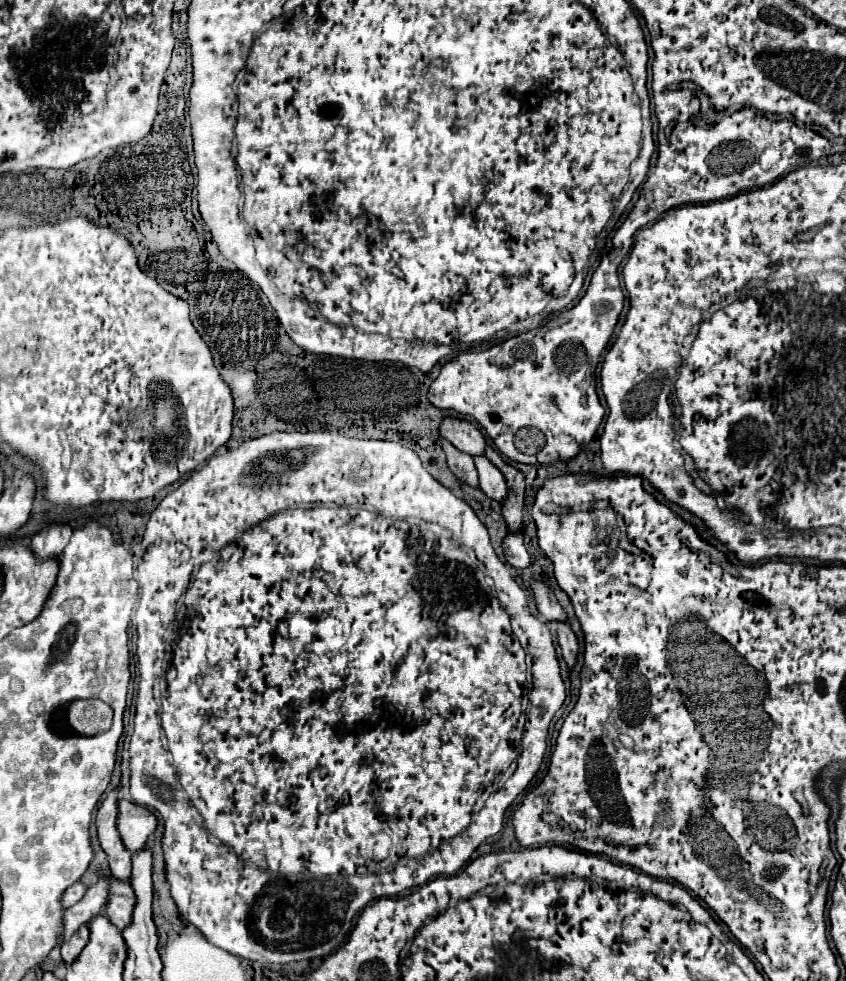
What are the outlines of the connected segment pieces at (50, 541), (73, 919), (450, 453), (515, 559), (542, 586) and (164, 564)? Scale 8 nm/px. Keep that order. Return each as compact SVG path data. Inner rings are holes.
M49 526L45 530L41 530L39 534L33 536L31 540L31 552L35 554L37 560L59 560L59 556L63 554L69 538L71 538L71 528L69 526Z
M99 880L95 886L91 886L85 896L71 908L65 910L63 914L63 934L61 934L61 942L69 940L73 936L73 932L89 922L95 914L99 914L103 910L103 900L107 898L107 880Z
M441 440L439 442L441 448L445 450L447 454L447 464L449 464L449 470L465 484L471 484L471 486L477 486L477 470L475 470L475 464L473 464L473 456L465 454L465 452L459 452L449 440Z
M509 532L503 540L503 554L505 560L515 568L527 568L529 566L529 554L523 546L523 534L521 532Z
M533 582L531 584L531 592L535 596L535 604L537 604L537 610L549 618L551 622L553 620L567 620L567 614L563 612L561 604L557 602L555 594L549 590L549 586L545 582Z
M320 430L320 431L315 431L315 432L275 432L275 433L272 433L272 434L271 434L271 436L261 436L261 438L255 438L255 440L247 440L247 442L243 442L243 444L241 444L241 446L239 446L239 448L235 448L235 450L229 450L229 452L223 452L223 454L215 454L215 456L211 456L211 460L209 460L209 462L207 462L207 464L205 464L205 466L203 466L203 468L199 468L199 470L197 470L197 472L193 472L193 474L191 474L191 476L189 476L189 478L187 478L187 482L183 482L183 484L181 484L181 486L179 486L179 488L177 488L177 490L175 490L175 492L171 492L171 494L167 494L167 496L165 496L165 498L163 498L163 500L161 500L161 504L159 504L159 506L157 506L157 508L155 508L155 510L153 510L153 514L151 514L151 518L149 518L149 522L147 522L147 528L145 528L145 534L143 534L143 548L145 548L145 554L143 554L143 556L141 556L141 564L139 564L139 565L138 565L138 569L137 569L137 572L136 572L136 579L137 579L137 582L138 582L138 584L139 584L139 586L140 586L140 596L141 596L141 602L139 602L139 608L137 608L137 614L135 614L135 620L137 620L137 636L139 636L139 638L137 638L137 660L139 660L139 692L137 692L137 712L135 712L135 730L133 730L133 736L131 736L131 742L129 742L129 756L131 756L131 758L129 758L129 772L131 772L131 796L133 796L133 800L135 800L135 802L137 802L137 804L141 804L141 806L147 806L147 808L153 808L153 810L157 810L157 812L159 812L159 814L161 814L161 818L163 818L163 826L165 826L165 832L163 832L163 838L161 838L161 848L163 848L163 858L165 858L165 878L167 878L167 882L169 882L169 888L171 888L171 898L173 898L173 900L175 900L175 904L177 904L177 908L179 908L179 912L181 912L181 916L183 916L183 918L185 918L185 920L187 920L187 922L191 922L191 924L193 924L193 926L195 926L195 928L197 928L197 930L199 930L199 932L201 932L201 934L203 934L203 936L205 936L205 938L207 938L207 940L209 940L209 942L211 942L211 944L215 944L215 946L219 946L219 948L225 948L225 950L227 950L227 952L231 952L231 954L235 954L235 956L239 956L239 958L247 958L247 960L255 960L255 962L265 962L265 964L267 964L267 962L279 962L279 964L287 964L287 962L297 962L297 960L309 960L309 958L323 958L323 956L327 956L327 954L331 954L331 952L333 952L333 950L337 950L337 948L339 948L339 946L341 946L341 944L343 944L343 942L345 942L345 938L347 938L347 936L349 936L349 932L351 932L351 928L353 928L353 918L355 918L355 916L357 916L357 914L359 914L359 912L361 912L361 910L363 910L363 908L365 908L365 906L367 906L367 904L369 904L369 902L371 902L371 900L377 900L377 898L381 898L381 896L389 896L389 898L397 898L397 896L401 896L401 894L405 894L405 892L411 892L411 890L413 890L413 888L415 888L415 886L421 886L421 884L425 884L425 882L427 882L427 880L431 880L431 878L435 878L435 876L451 876L451 874L455 874L455 872L457 872L457 870L459 870L459 868L461 868L461 866L463 866L463 864L465 864L465 862L467 862L467 860L469 860L469 856L471 856L471 854L473 854L473 850L475 850L475 848L477 848L477 846L479 846L479 844L481 844L481 842L483 842L483 840L487 840L487 839L489 839L489 838L491 838L491 836L495 836L495 834L497 834L497 832L499 832L499 830L502 830L502 828L503 828L503 816L505 816L505 810L507 810L507 808L508 808L508 807L509 807L509 804L512 804L512 803L513 803L513 801L514 801L514 800L515 800L515 798L517 798L517 796L519 796L519 794L521 794L521 792L523 792L523 790L525 790L525 788L527 788L527 786L529 786L529 784L530 784L530 782L531 782L531 780L532 780L532 779L533 779L533 776L535 776L535 772L537 772L537 770L539 770L539 766L541 766L541 762L543 762L543 754L545 754L545 748L547 748L547 728L549 728L549 722L551 722L551 718L553 718L553 716L555 716L555 712L557 712L557 710L559 710L559 708L561 708L561 706L562 706L562 704L563 704L563 703L564 703L564 700L565 700L565 698L566 698L566 695L567 695L567 692L566 692L566 689L565 689L565 686L564 686L564 683L563 683L563 680L562 680L562 678L561 678L561 676L559 676L559 662L557 662L557 654L555 654L555 648L553 648L553 650L551 650L551 648L549 648L549 644L551 644L551 646L553 646L553 640L551 640L551 630L549 630L549 628L547 628L547 624L545 624L545 622L541 622L541 620L537 620L537 618L535 618L535 616L533 616L533 614L531 614L531 612L529 612L529 608L527 608L527 596L525 596L525 592L523 592L523 590L521 590L521 588L519 588L519 584L517 584L517 582L515 582L515 580L513 580L513 578L511 578L511 574L509 574L509 570L507 570L507 566L505 566L505 562L501 562L501 560L499 560L499 558L497 558L497 554L495 554L495 552L493 552L493 546L491 546L491 540L489 540L489 534L487 534L487 528L485 528L485 524L483 524L483 522L481 522L481 520L479 520L479 518L477 518L477 514L475 514L475 510L473 510L473 508L471 508L471 506L469 506L469 504L467 504L467 502L465 502L465 500L461 500L461 498L457 498L457 496L455 496L455 494L453 494L453 492L451 492L451 490L449 490L449 488L445 488L445 486L443 486L443 484L441 484L441 482L439 482L439 480L435 480L435 478L433 478L433 476L431 476L431 474L429 474L429 472L427 472L427 470L425 470L425 468L423 468L423 464L421 464L421 460L419 460L419 456L417 456L417 454L415 454L415 452L413 452L413 450L409 450L409 448L405 448L405 446L401 446L401 444L397 444L397 442L383 442L383 440L357 440L357 438L345 438L345 436L341 436L341 434L337 434L337 432L323 432L323 431L322 431L322 430ZM291 450L301 450L301 452L303 452L303 460L301 460L301 464L297 464L297 466L295 466L295 470L293 470L293 472L269 472L269 470L273 470L273 468L275 468L275 466L273 466L273 458L275 458L275 456L279 456L279 454L281 454L281 452L291 452ZM173 618L175 618L175 632L171 632L171 663L169 663L169 662L170 662L170 661L167 661L167 642L165 642L165 638L167 638L167 624L171 624L171 620L173 620ZM517 754L519 754L519 760L517 760L517 768L515 768L515 772L513 772L513 776L511 776L511 778L509 778L509 780L507 780L507 784L503 784L503 788L499 788L499 792L495 792L495 788L497 788L497 784L499 784L499 780L501 780L501 776L503 776L503 772L505 772L505 770L507 770L507 768L509 768L509 766L511 766L511 762L513 762L513 760L515 760L515 758L517 758ZM281 914L283 914L283 922L279 922L279 920L277 920L277 918L279 918L279 916L281 916Z

